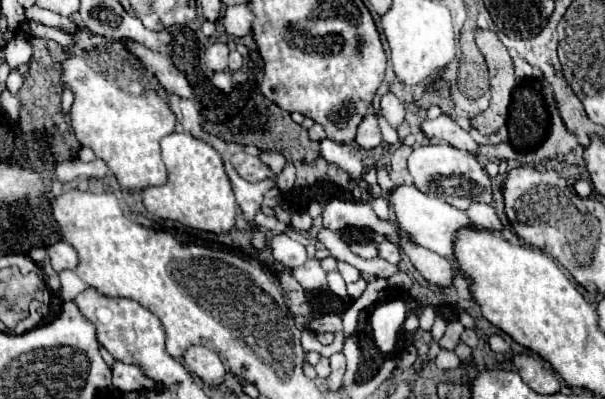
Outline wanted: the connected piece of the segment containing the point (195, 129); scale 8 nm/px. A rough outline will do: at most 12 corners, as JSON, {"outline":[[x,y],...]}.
{"outline":[[169,94],[169,106],[185,132],[205,138],[201,112],[191,100]]}

